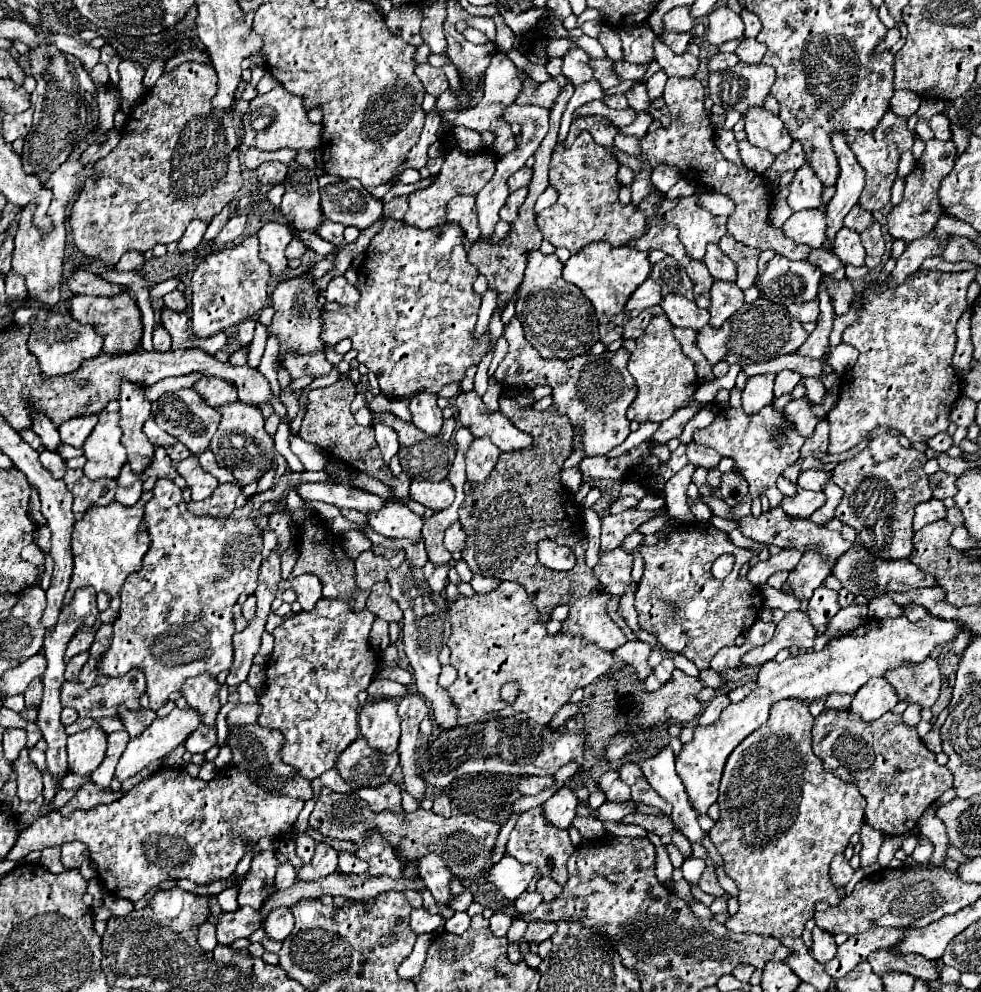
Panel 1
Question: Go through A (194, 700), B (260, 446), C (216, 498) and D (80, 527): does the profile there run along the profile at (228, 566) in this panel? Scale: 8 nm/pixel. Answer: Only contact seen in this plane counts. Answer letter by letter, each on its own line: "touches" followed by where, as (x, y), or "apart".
A: touches (197, 675)
B: apart
C: touches (204, 515)
D: touches (148, 546)

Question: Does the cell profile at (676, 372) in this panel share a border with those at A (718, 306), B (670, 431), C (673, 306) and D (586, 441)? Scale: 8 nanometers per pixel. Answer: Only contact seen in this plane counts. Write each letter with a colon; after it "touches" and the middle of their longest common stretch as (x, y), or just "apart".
A: apart
B: touches (678, 409)
C: touches (669, 320)
D: touches (635, 384)

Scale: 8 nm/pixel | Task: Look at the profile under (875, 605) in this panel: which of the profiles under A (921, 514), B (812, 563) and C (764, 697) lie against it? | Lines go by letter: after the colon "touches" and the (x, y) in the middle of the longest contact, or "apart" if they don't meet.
A: apart
B: apart
C: touches (888, 617)

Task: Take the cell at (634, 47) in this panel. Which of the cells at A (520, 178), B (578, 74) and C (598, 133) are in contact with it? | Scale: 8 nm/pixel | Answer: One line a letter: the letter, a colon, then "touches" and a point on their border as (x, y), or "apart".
A: apart
B: apart
C: apart

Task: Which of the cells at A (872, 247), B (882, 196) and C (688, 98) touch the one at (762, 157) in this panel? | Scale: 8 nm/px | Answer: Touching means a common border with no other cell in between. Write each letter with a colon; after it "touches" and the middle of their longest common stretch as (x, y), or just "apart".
A: apart
B: apart
C: touches (750, 168)

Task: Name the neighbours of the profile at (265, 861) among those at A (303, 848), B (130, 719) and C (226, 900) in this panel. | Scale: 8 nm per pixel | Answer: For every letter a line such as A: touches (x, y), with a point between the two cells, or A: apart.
A: apart
B: apart
C: touches (237, 897)

